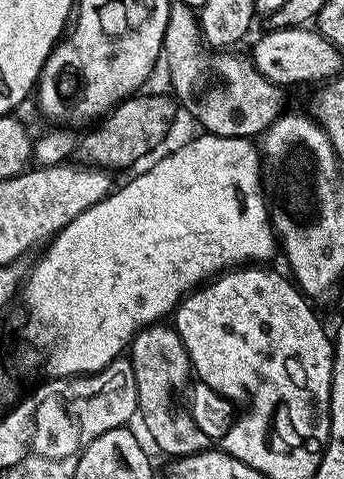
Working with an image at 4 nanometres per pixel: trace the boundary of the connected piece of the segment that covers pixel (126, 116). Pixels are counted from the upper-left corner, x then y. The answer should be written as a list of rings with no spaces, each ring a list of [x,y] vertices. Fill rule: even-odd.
[[[142,92],[119,102],[95,125],[99,125],[95,130],[90,130],[78,138],[76,158],[79,163],[96,166],[103,172],[115,172],[114,170],[122,170],[141,158],[151,157],[149,154],[169,136],[178,110],[174,107],[175,99],[169,93],[146,93]]]

